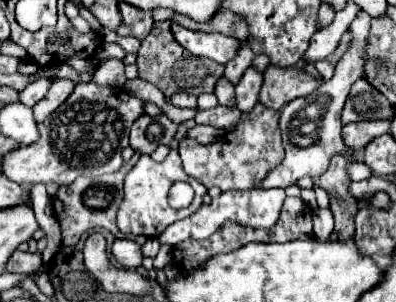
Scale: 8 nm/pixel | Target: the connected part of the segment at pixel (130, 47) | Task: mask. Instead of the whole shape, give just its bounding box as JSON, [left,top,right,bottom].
[110,35,141,53]

